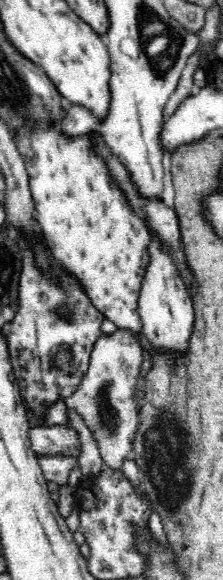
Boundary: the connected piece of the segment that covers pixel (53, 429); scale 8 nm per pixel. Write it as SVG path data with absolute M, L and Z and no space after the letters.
M44 425L30 429L31 447L39 456L67 456L78 459L82 447L79 436L70 425Z

